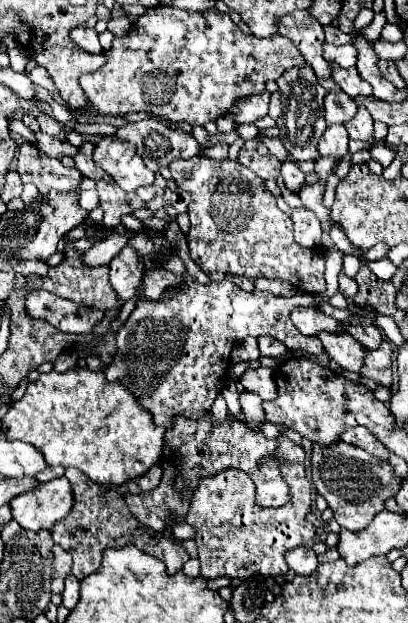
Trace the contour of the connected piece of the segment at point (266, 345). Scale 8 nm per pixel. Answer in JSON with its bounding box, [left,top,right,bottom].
[258,336,288,358]

